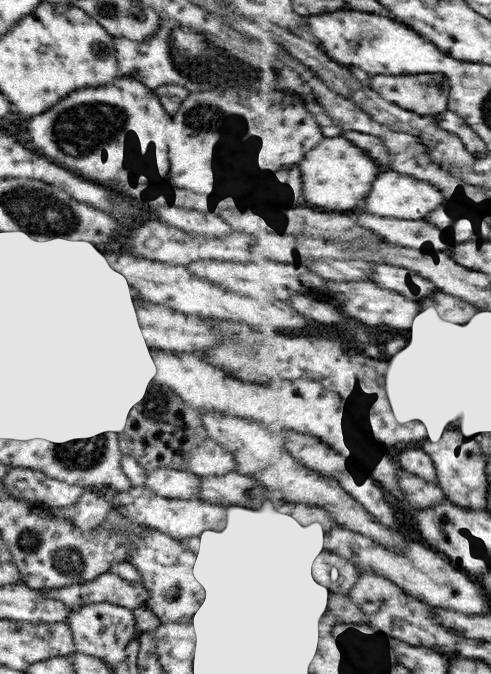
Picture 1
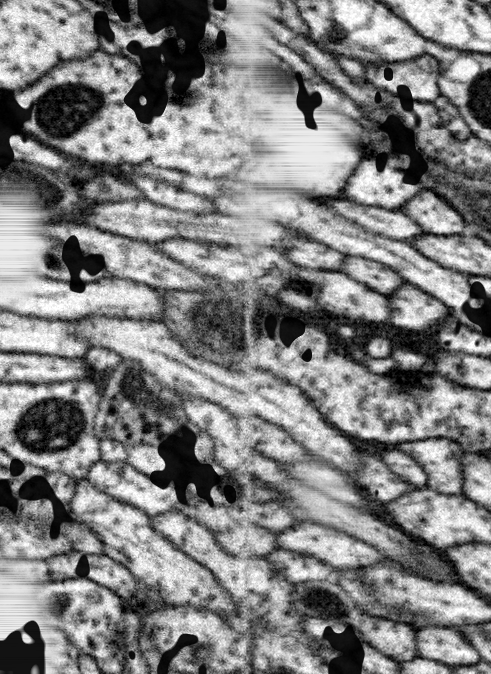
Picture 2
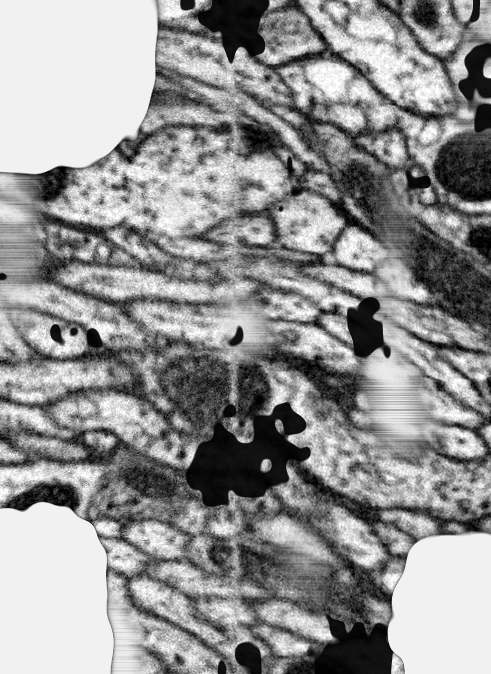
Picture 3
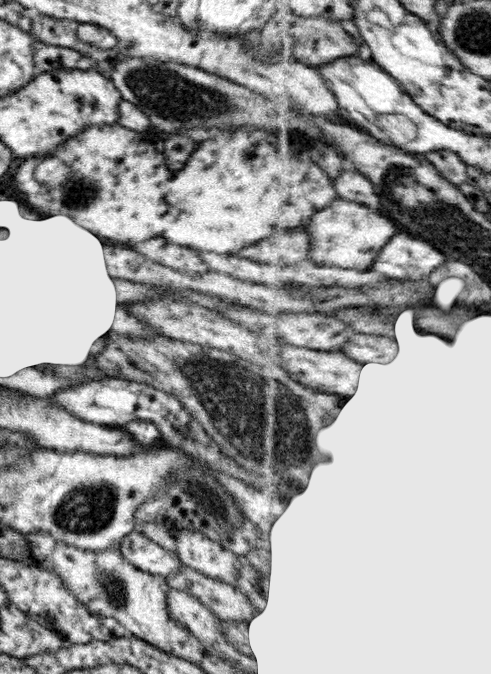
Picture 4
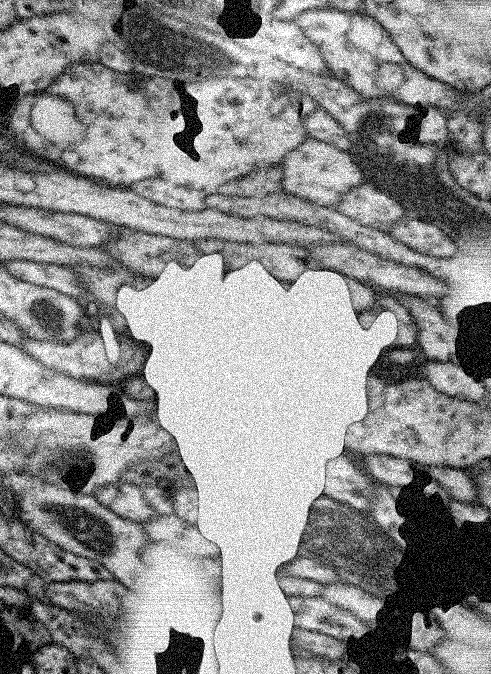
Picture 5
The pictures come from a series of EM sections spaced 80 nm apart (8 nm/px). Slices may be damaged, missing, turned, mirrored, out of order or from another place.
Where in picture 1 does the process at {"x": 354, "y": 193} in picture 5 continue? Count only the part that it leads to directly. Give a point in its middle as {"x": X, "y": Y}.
{"x": 397, "y": 196}

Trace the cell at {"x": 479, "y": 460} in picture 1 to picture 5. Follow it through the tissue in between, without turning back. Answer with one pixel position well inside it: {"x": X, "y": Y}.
{"x": 391, "y": 472}

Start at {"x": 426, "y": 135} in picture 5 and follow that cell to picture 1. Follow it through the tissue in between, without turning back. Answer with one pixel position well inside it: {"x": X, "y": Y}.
{"x": 427, "y": 94}

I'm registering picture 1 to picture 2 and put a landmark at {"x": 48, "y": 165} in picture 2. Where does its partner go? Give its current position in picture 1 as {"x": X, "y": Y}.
{"x": 64, "y": 188}

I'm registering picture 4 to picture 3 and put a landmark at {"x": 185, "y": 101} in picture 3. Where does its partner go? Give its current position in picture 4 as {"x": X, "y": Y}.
{"x": 240, "y": 110}

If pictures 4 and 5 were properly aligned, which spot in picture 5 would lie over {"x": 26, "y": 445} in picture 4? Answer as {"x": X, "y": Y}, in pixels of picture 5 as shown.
{"x": 8, "y": 401}

